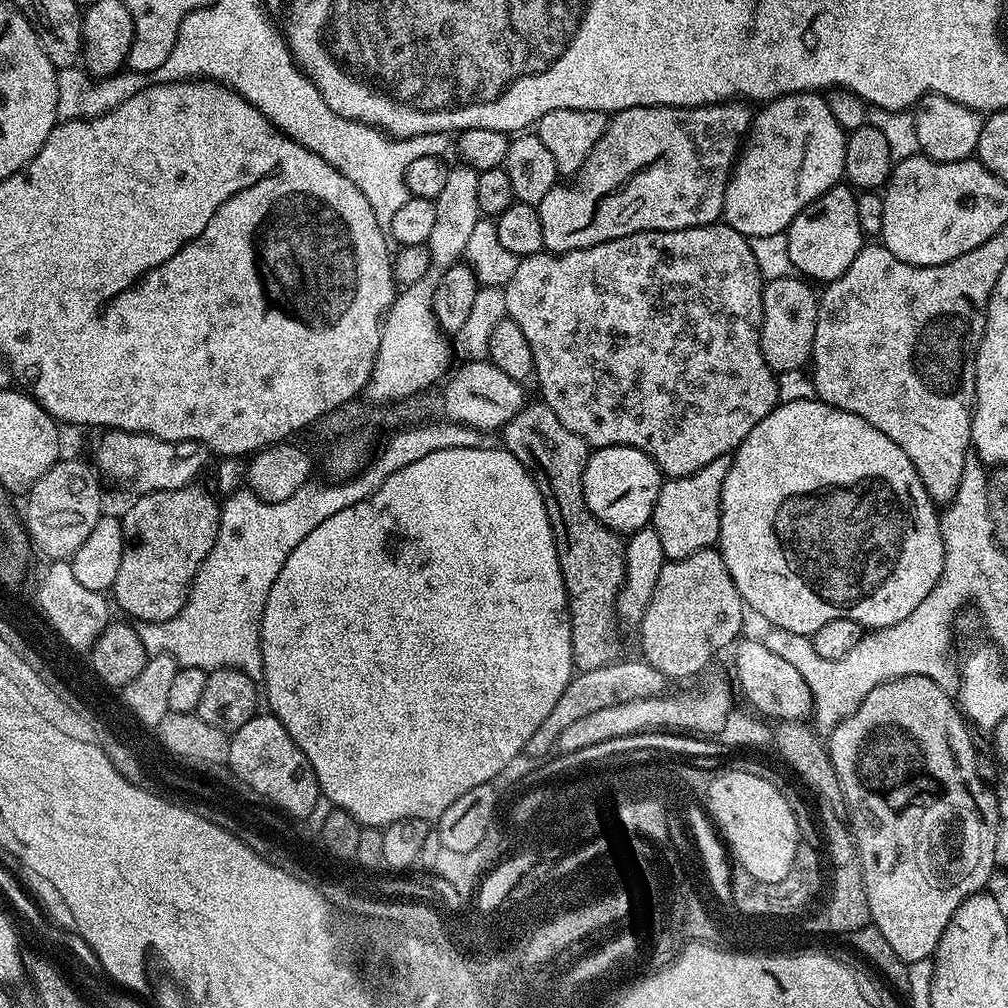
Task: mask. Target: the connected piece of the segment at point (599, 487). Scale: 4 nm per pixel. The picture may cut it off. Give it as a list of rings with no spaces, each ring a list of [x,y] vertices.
[[[630,446],[597,448],[589,455],[584,471],[586,506],[600,524],[613,532],[631,534],[639,528],[649,527],[661,483],[659,466],[642,450]]]

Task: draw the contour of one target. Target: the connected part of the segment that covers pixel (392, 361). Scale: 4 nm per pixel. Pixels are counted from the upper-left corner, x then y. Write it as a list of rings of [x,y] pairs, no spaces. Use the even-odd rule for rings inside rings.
[[[428,278],[407,285],[388,309],[380,329],[380,345],[374,370],[366,389],[366,396],[377,400],[380,403],[377,405],[392,406],[397,403],[395,400],[408,400],[427,388],[435,389],[453,367],[453,345],[436,323],[436,315],[432,309],[433,287],[433,281]]]

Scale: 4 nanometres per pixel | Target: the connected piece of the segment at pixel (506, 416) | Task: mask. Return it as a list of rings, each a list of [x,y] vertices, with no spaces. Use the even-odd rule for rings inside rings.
[[[491,360],[470,361],[461,363],[459,367],[443,381],[439,389],[440,397],[436,400],[442,414],[440,416],[445,421],[465,424],[477,428],[479,432],[495,433],[497,430],[503,430],[510,418],[514,418],[514,414],[524,408],[525,385],[507,374],[502,374],[502,370],[498,370],[498,366],[494,366]]]

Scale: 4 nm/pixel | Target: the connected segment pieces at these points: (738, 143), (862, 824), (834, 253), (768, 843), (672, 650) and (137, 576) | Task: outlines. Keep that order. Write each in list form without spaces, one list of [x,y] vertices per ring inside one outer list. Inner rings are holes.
[[[725,102],[723,104],[705,104],[702,108],[642,106],[641,108],[627,108],[615,113],[609,119],[602,138],[598,138],[594,150],[590,150],[586,162],[576,171],[575,176],[567,182],[557,183],[556,187],[550,190],[550,194],[546,194],[546,198],[542,198],[538,211],[542,222],[542,238],[545,249],[549,252],[569,252],[570,250],[598,246],[602,242],[610,242],[614,238],[626,238],[630,234],[639,232],[673,232],[674,230],[686,230],[717,223],[724,215],[724,195],[728,178],[732,175],[732,165],[735,164],[737,155],[752,127],[754,112],[753,109],[748,108],[751,107],[744,102]]]
[[[903,676],[897,680],[888,680],[878,685],[862,702],[852,714],[850,714],[836,729],[827,737],[826,747],[829,758],[832,759],[834,773],[841,783],[841,792],[847,804],[847,815],[850,817],[850,829],[853,839],[856,842],[857,854],[860,857],[860,870],[864,876],[864,889],[872,915],[871,923],[875,924],[886,942],[897,952],[898,958],[906,963],[913,964],[919,960],[929,959],[935,953],[938,942],[946,930],[946,926],[954,918],[958,906],[966,898],[970,898],[975,892],[985,891],[988,887],[988,880],[993,872],[997,871],[994,862],[994,838],[998,834],[998,826],[1002,819],[1000,808],[996,805],[996,796],[989,785],[984,784],[978,778],[975,769],[975,758],[978,748],[972,745],[972,736],[969,725],[962,715],[957,701],[952,700],[949,693],[938,682],[934,682],[925,676]],[[936,852],[948,852],[948,856],[936,856]]]
[[[851,187],[831,188],[805,206],[794,218],[786,235],[790,242],[790,262],[801,277],[812,282],[836,280],[865,247],[866,237],[862,226],[858,226],[856,197],[857,193]]]
[[[726,770],[721,776],[713,775],[709,784],[709,796],[710,808],[706,812],[717,833],[722,837],[731,859],[733,861],[736,859],[744,867],[743,875],[757,884],[782,882],[790,866],[794,866],[794,854],[802,842],[802,831],[782,788],[756,773]]]
[[[715,547],[703,548],[701,552],[690,554],[690,558],[668,560],[658,574],[654,594],[650,594],[650,606],[644,609],[644,617],[638,626],[640,648],[644,651],[642,658],[669,681],[688,680],[698,675],[728,643],[731,645],[741,635],[744,612],[746,605],[738,594],[738,586],[734,586],[730,570],[726,570],[726,562]]]
[[[189,486],[178,490],[162,490],[161,492],[145,492],[137,495],[136,500],[122,516],[124,526],[124,549],[122,563],[118,565],[118,578],[114,578],[114,586],[110,596],[115,607],[120,608],[133,621],[142,624],[166,622],[182,610],[188,600],[188,590],[192,580],[198,574],[202,562],[210,554],[214,542],[220,533],[222,523],[222,504],[215,500],[204,488]]]

